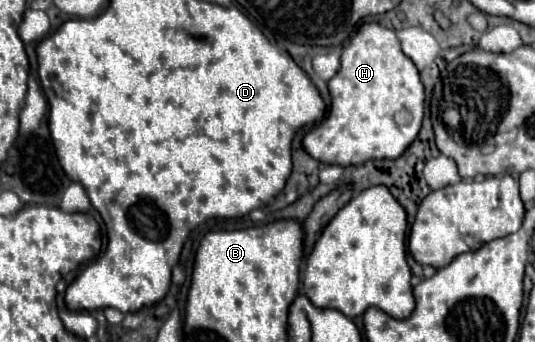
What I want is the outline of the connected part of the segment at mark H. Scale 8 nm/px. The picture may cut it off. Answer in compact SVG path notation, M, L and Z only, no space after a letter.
M374 22L364 24L344 48L340 72L328 82L328 90L332 94L328 118L306 132L302 140L304 150L314 160L340 166L356 166L368 160L396 160L416 140L424 116L424 84L414 62L404 56L394 30Z

